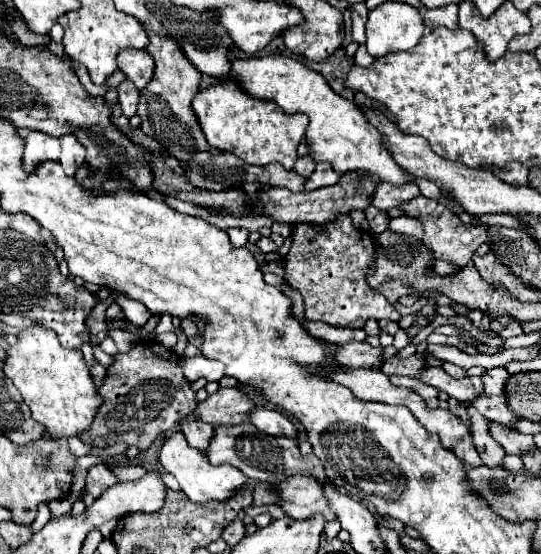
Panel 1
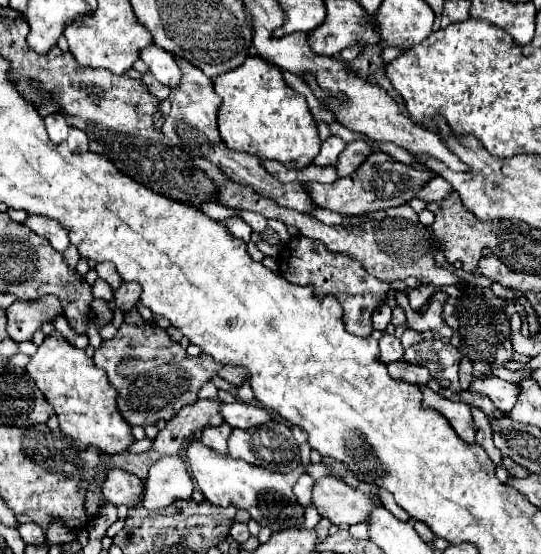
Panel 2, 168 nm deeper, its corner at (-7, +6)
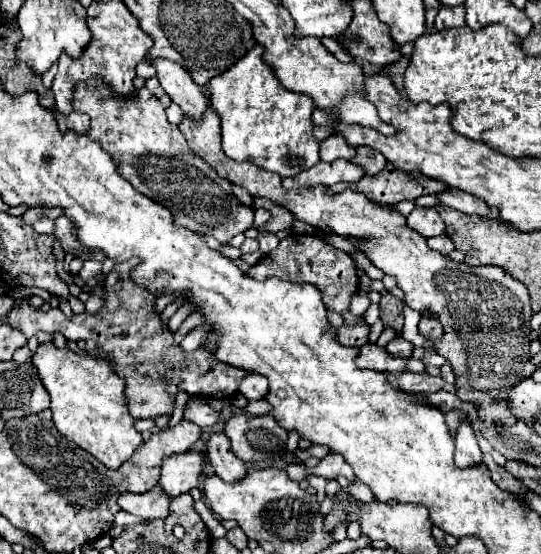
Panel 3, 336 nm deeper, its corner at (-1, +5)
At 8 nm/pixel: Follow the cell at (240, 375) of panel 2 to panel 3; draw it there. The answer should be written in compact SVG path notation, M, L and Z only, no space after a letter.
M251 374L247 378L241 380L239 384L239 392L247 398L247 400L259 400L265 398L269 392L269 380L261 374Z

